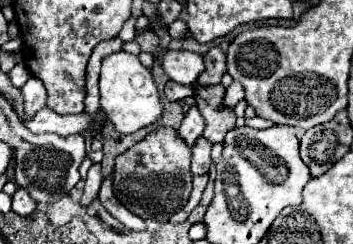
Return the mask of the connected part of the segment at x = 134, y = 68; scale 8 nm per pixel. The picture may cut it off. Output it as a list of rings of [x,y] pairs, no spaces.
[[[115,52],[115,54],[109,54],[107,58],[103,58],[99,88],[101,88],[101,108],[107,114],[109,122],[113,122],[113,126],[121,134],[137,132],[137,130],[157,122],[163,114],[157,84],[153,86],[153,74],[139,62],[139,56],[135,56],[135,54]]]

